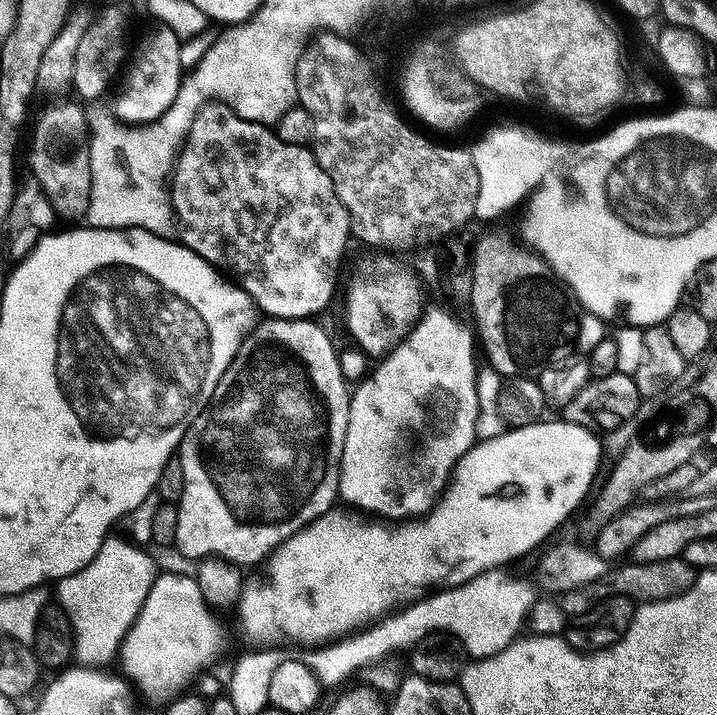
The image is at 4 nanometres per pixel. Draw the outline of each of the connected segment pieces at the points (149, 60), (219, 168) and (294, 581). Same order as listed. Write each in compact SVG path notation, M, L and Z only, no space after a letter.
M163 26L157 27L157 32L152 32L140 44L140 49L131 57L130 63L127 65L126 74L128 77L124 80L124 89L120 92L120 97L116 100L116 108L114 112L121 121L129 122L130 124L148 124L152 120L157 120L158 117L174 101L178 98L180 93L181 83L186 75L186 67L180 61L180 44L182 44L181 37L174 34L174 30L165 28Z
M213 102L204 105L192 123L186 145L175 167L174 184L175 180L177 186L184 191L184 200L188 203L188 229L182 236L182 243L186 247L197 252L206 262L215 264L217 268L231 273L235 283L239 284L246 294L250 294L257 309L265 317L278 320L319 317L319 312L331 302L332 295L336 292L336 279L340 276L340 263L344 260L348 240L351 241L353 235L352 215L340 201L334 188L334 182L330 182L330 174L326 174L326 170L322 170L322 166L316 160L315 151L311 147L286 142L281 136L277 136L269 125L260 124L256 120L243 120L232 108L219 102Z
M557 418L557 420L541 419L534 424L527 424L521 428L508 428L499 436L489 440L481 440L472 445L472 449L457 462L452 470L452 479L449 480L447 488L440 493L440 498L432 511L423 518L408 518L403 522L381 522L376 518L361 518L359 515L348 512L336 512L329 510L324 515L312 521L307 528L301 528L290 538L286 538L268 557L263 565L264 576L249 575L246 580L246 594L241 595L238 601L240 608L240 624L244 632L253 640L256 646L276 646L283 640L289 640L292 644L316 644L312 646L324 646L329 642L335 642L365 626L372 626L381 618L395 613L401 607L400 600L407 599L408 602L415 602L425 594L433 590L443 590L449 586L465 584L468 580L480 576L483 572L491 572L501 566L508 566L511 560L532 552L536 547L539 549L545 543L544 539L579 506L585 503L584 495L593 491L597 483L596 471L600 468L600 456L602 457L602 440L597 433L589 428L583 428L572 424L569 420Z

